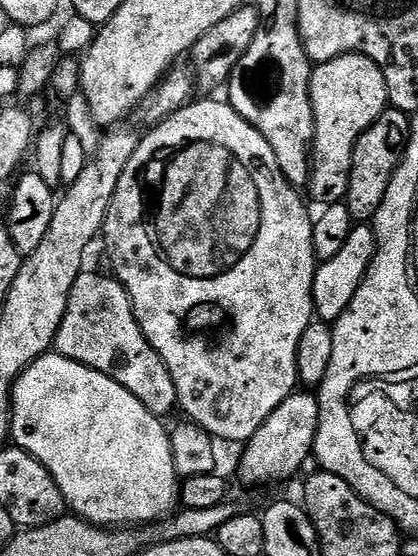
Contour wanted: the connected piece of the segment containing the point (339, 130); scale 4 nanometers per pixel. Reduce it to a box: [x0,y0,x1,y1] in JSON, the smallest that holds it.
[309,52,389,204]

